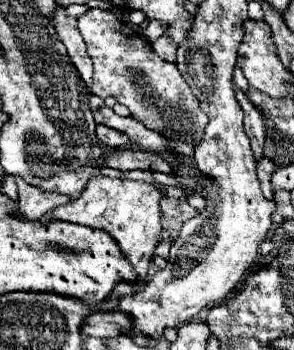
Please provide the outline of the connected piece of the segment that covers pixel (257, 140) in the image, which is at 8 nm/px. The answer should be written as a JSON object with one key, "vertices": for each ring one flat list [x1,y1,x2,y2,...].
{"vertices":[[235,86,235,96,237,96,237,102,241,104,241,108,245,112,245,132,251,140,253,152,255,152,257,160,261,160,261,148,265,142,265,126,263,126,261,112,257,112,257,108,247,100,247,96,237,86]]}

